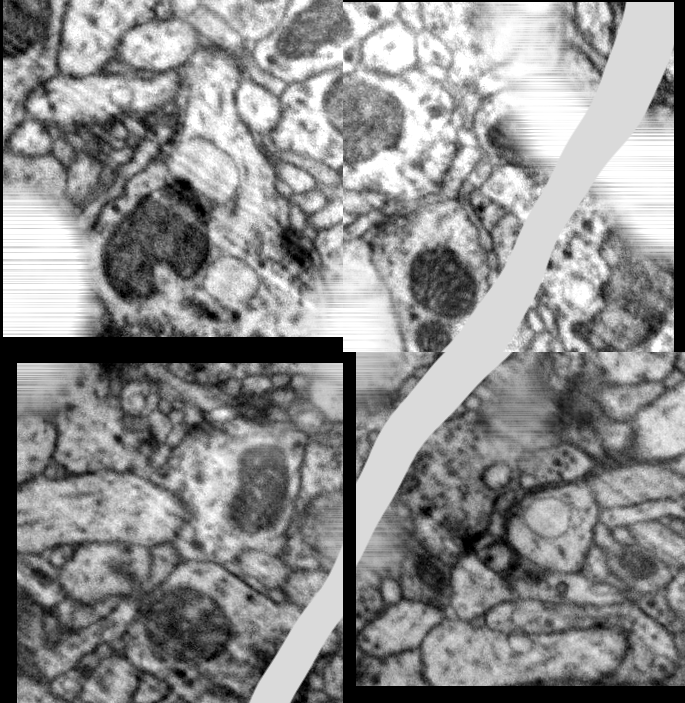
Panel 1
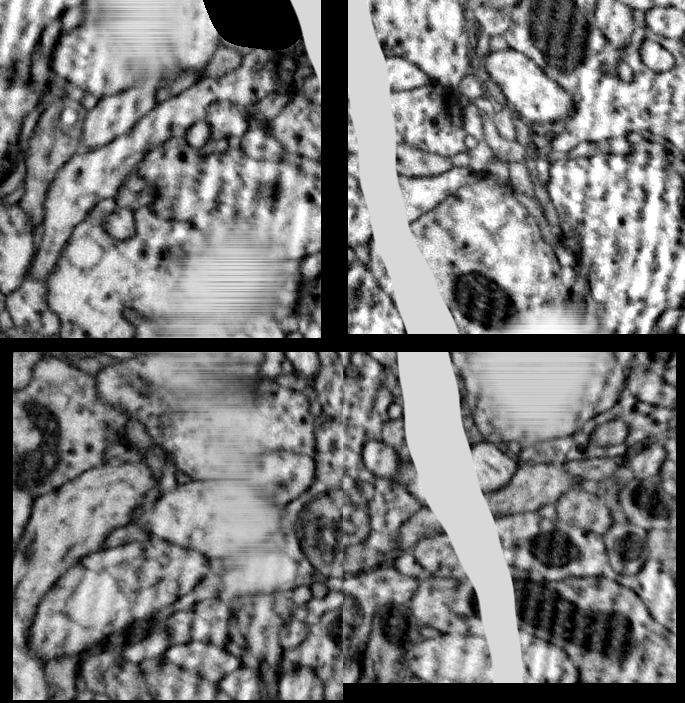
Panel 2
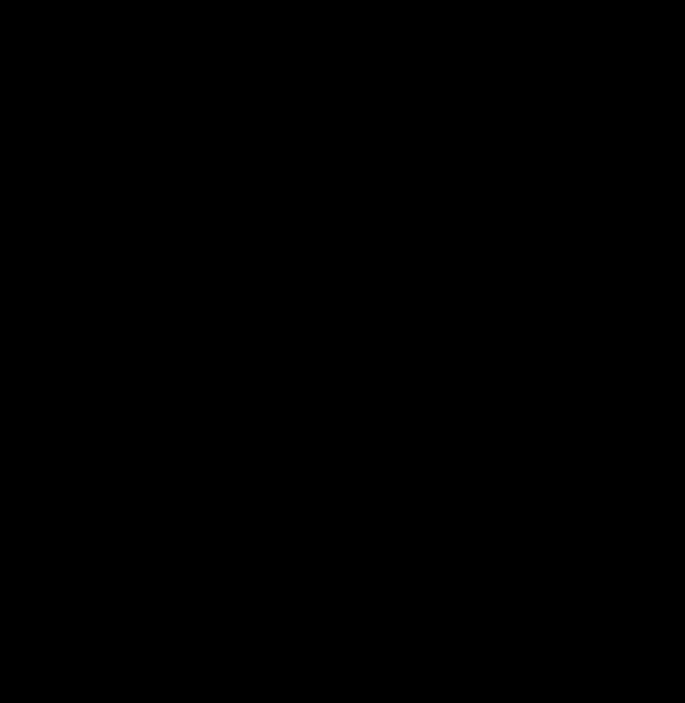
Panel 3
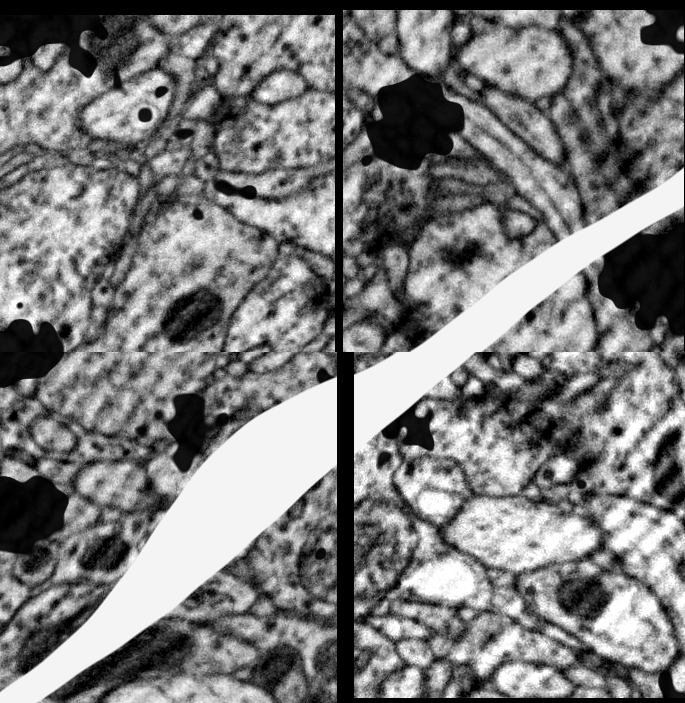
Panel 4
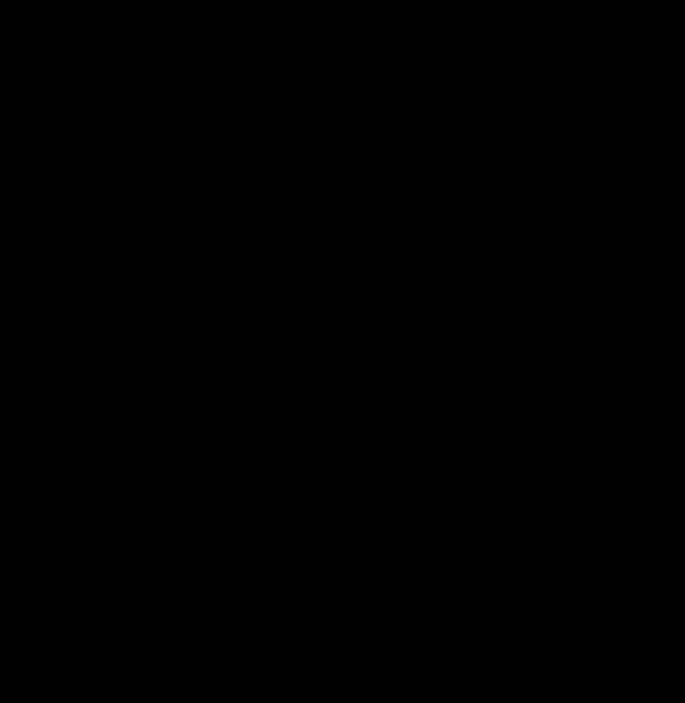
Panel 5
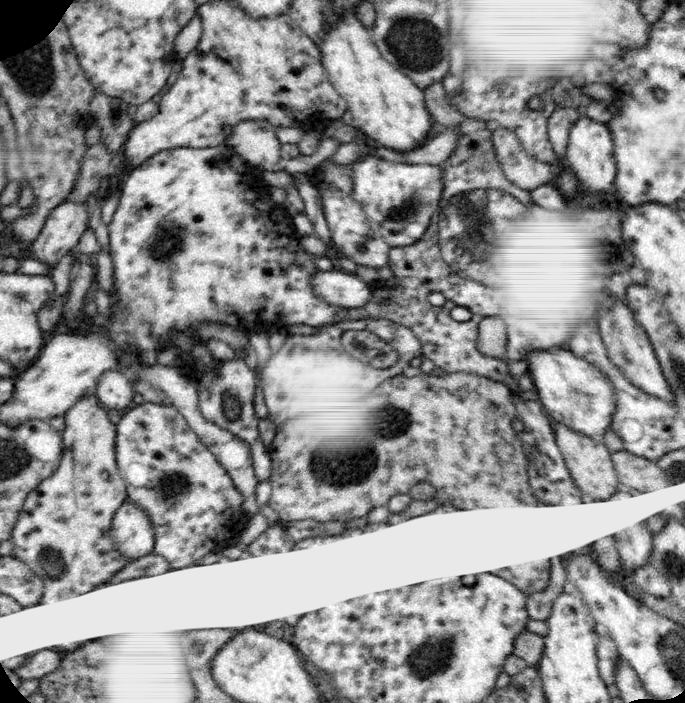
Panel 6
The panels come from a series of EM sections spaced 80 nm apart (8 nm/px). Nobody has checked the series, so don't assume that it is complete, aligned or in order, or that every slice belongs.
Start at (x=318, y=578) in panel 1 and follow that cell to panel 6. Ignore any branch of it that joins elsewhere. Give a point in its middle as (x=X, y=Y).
(x=522, y=169)

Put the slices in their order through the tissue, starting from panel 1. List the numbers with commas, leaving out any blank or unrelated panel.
1, 6, 4, 2

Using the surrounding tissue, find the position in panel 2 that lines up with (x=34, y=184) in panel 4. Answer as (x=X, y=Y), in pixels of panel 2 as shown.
(x=638, y=174)

